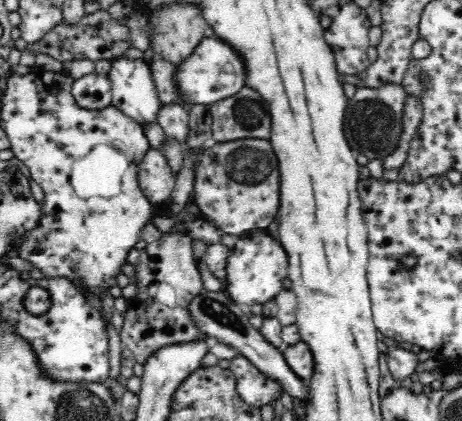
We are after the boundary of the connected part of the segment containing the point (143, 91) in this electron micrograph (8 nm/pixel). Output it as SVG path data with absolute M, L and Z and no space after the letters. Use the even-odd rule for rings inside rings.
M117 56L111 59L111 63L107 77L111 82L112 106L138 122L143 128L149 123L156 122L158 111L162 109L163 104L153 81L149 61L145 58L129 59L125 56Z

